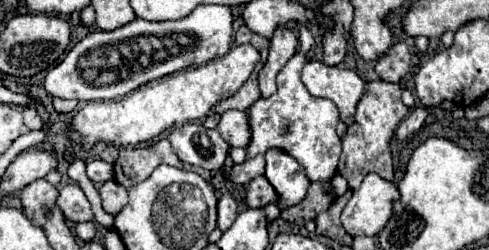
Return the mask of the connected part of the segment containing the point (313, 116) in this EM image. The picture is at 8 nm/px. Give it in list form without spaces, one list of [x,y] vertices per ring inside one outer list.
[[[300,26],[300,50],[286,62],[280,70],[276,82],[278,90],[270,98],[258,98],[248,108],[248,124],[250,124],[250,144],[246,146],[246,160],[264,154],[270,148],[280,148],[292,158],[296,158],[310,182],[326,182],[336,174],[338,158],[342,152],[342,140],[336,134],[336,124],[340,122],[340,112],[336,104],[328,98],[312,96],[300,80],[302,64],[306,62],[306,52],[314,44],[314,38],[308,26]]]

